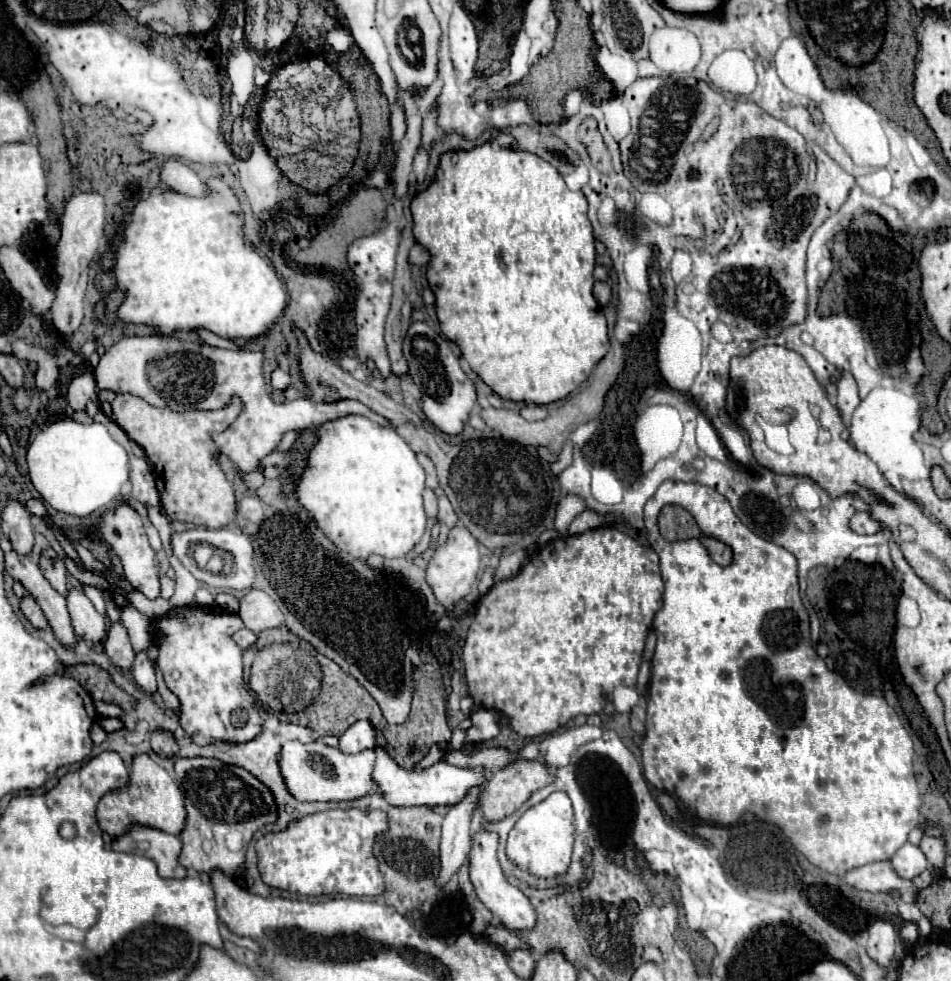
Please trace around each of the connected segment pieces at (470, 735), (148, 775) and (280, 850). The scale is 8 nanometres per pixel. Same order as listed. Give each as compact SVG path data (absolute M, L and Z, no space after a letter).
M479 708L473 712L473 726L471 730L467 732L467 742L469 744L475 744L475 742L485 742L485 740L491 740L499 734L499 726L495 722L495 714L491 710L485 710L485 708Z
M147 754L135 756L133 766L131 766L129 784L123 790L105 794L97 806L99 826L101 826L101 830L105 830L111 836L119 836L119 834L127 832L127 826L131 826L131 822L155 826L163 832L177 836L177 834L181 834L181 830L185 826L185 816L187 816L187 812L183 806L183 794L181 794L177 782L173 782L173 778L165 772L165 768L155 764Z
M327 810L323 814L313 814L303 818L303 822L293 822L285 832L265 834L257 842L259 856L259 872L265 884L315 896L315 894L347 894L347 896L377 896L385 890L383 874L377 868L377 860L373 856L373 842L377 836L387 830L387 814L381 810L363 812L363 810Z

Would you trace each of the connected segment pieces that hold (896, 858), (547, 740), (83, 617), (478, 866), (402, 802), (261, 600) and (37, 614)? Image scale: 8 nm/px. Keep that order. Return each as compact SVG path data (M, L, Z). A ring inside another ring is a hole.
M903 844L893 856L891 856L891 866L893 870L901 876L901 878L913 878L917 874L921 874L923 870L929 868L927 858L923 856L923 852L913 846L913 844Z
M571 726L565 728L563 732L555 732L545 736L539 742L539 758L543 760L543 764L547 768L561 768L567 766L573 752L583 746L585 742L591 742L595 738L599 738L601 730L597 726Z
M71 590L67 596L67 608L75 626L75 632L87 640L87 642L101 642L107 634L105 628L105 618L93 608L91 600L79 592L79 590Z
M477 832L473 836L473 846L471 846L471 854L469 854L469 862L471 862L471 882L475 886L475 892L479 896L479 900L493 912L493 916L499 918L499 922L511 930L511 932L523 932L523 930L531 930L537 924L537 914L529 902L529 898L515 886L511 886L497 862L497 834L493 832Z
M375 748L375 750L377 750L377 762L375 762L373 778L379 784L387 802L393 806L453 806L459 804L469 794L471 788L483 786L487 782L485 772L477 772L473 768L459 768L443 760L427 768L425 772L419 770L419 766L413 770L405 770L397 766L397 762L383 748Z
M251 588L245 592L245 596L239 600L239 618L243 618L245 626L253 630L255 634L261 634L269 628L281 628L285 626L285 616L275 604L275 600L257 588Z
M29 594L21 600L21 612L33 624L33 628L47 628L49 626L47 624L47 618L43 616L43 610L39 608L39 604Z

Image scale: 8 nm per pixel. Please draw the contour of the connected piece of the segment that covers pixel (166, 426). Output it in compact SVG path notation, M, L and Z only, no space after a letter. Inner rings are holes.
M117 394L113 400L113 420L137 442L153 466L161 510L169 520L191 522L203 528L223 528L235 520L235 496L231 484L215 460L215 444L211 430L225 430L241 414L239 402L231 402L227 410L175 414L167 408L155 408L133 394Z

